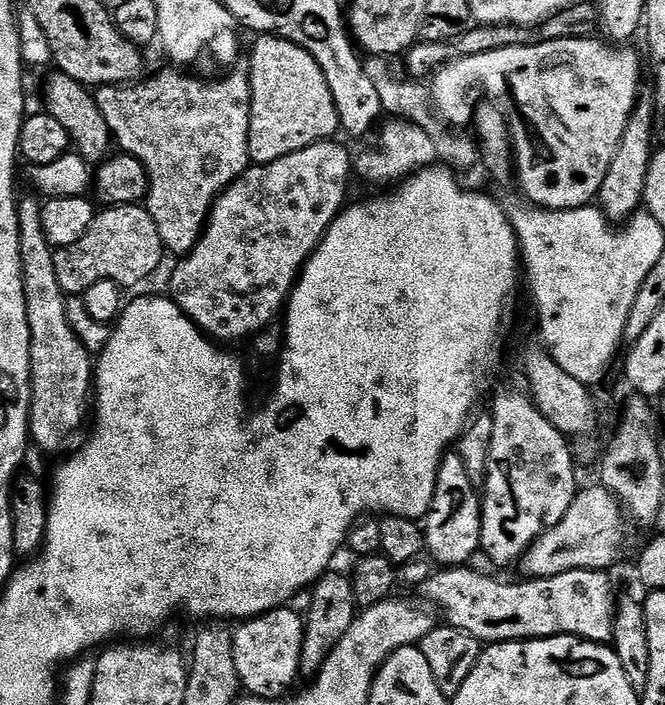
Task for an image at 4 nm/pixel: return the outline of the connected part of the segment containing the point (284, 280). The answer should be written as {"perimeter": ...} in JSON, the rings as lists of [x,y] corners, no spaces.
{"perimeter":[[[323,140],[269,164],[252,164],[217,196],[199,242],[188,255],[175,261],[170,291],[171,299],[205,336],[216,342],[252,338],[281,315],[305,262],[349,199],[348,182],[354,178],[354,156],[338,141]]]}

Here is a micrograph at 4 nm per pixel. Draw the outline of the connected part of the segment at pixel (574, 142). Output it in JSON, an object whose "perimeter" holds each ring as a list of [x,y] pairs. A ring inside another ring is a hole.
{"perimeter":[[[571,34],[563,38],[544,38],[541,44],[524,44],[525,42],[517,42],[509,44],[507,48],[495,48],[492,51],[479,52],[476,55],[466,55],[456,57],[454,60],[440,65],[435,69],[437,74],[446,74],[446,78],[462,78],[463,84],[468,84],[470,91],[474,92],[479,89],[479,86],[489,96],[494,98],[500,97],[509,90],[511,94],[518,94],[520,100],[524,100],[524,110],[528,112],[528,116],[532,116],[532,120],[536,120],[536,124],[540,124],[540,128],[544,128],[544,136],[548,135],[548,140],[552,140],[552,156],[546,159],[519,157],[518,162],[518,182],[522,191],[521,195],[535,207],[542,209],[552,209],[554,211],[566,211],[571,208],[586,208],[589,207],[599,197],[600,187],[603,184],[603,179],[606,178],[607,170],[612,162],[614,162],[616,151],[619,148],[619,143],[622,142],[623,131],[626,130],[627,120],[631,116],[631,112],[635,108],[637,97],[642,92],[640,87],[640,56],[634,49],[628,48],[632,46],[624,46],[621,52],[607,52],[602,45],[596,40],[587,40],[584,34]],[[560,124],[568,132],[560,132]]]}

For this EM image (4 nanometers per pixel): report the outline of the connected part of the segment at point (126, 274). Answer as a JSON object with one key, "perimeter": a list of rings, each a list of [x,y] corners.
{"perimeter":[[[117,204],[97,211],[86,234],[54,255],[60,289],[68,296],[80,296],[83,289],[99,280],[112,280],[121,288],[131,290],[135,284],[150,279],[166,257],[160,229],[154,226],[147,207],[140,204]]]}

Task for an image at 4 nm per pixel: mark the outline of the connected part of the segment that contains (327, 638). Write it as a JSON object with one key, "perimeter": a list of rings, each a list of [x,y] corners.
{"perimeter":[[[347,548],[336,551],[327,571],[313,587],[314,594],[310,612],[307,612],[305,617],[302,658],[300,659],[300,673],[303,677],[312,678],[319,673],[321,666],[328,659],[328,655],[336,647],[342,634],[346,633],[353,624],[358,614],[351,578],[357,559],[356,554]]]}

